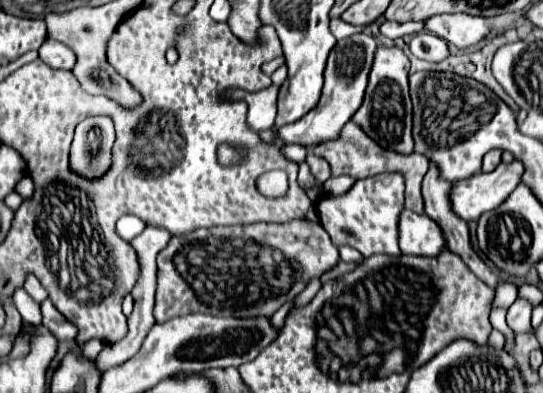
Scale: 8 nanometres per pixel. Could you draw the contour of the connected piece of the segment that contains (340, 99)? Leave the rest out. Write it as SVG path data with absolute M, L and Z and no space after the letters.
M356 34L344 40L338 40L328 56L328 64L324 70L324 88L318 104L300 120L286 124L280 128L280 138L290 142L302 142L304 146L314 146L318 142L334 140L340 134L340 128L352 118L352 114L360 108L364 90L368 84L368 72L372 68L374 52L376 52L376 40L370 34Z

